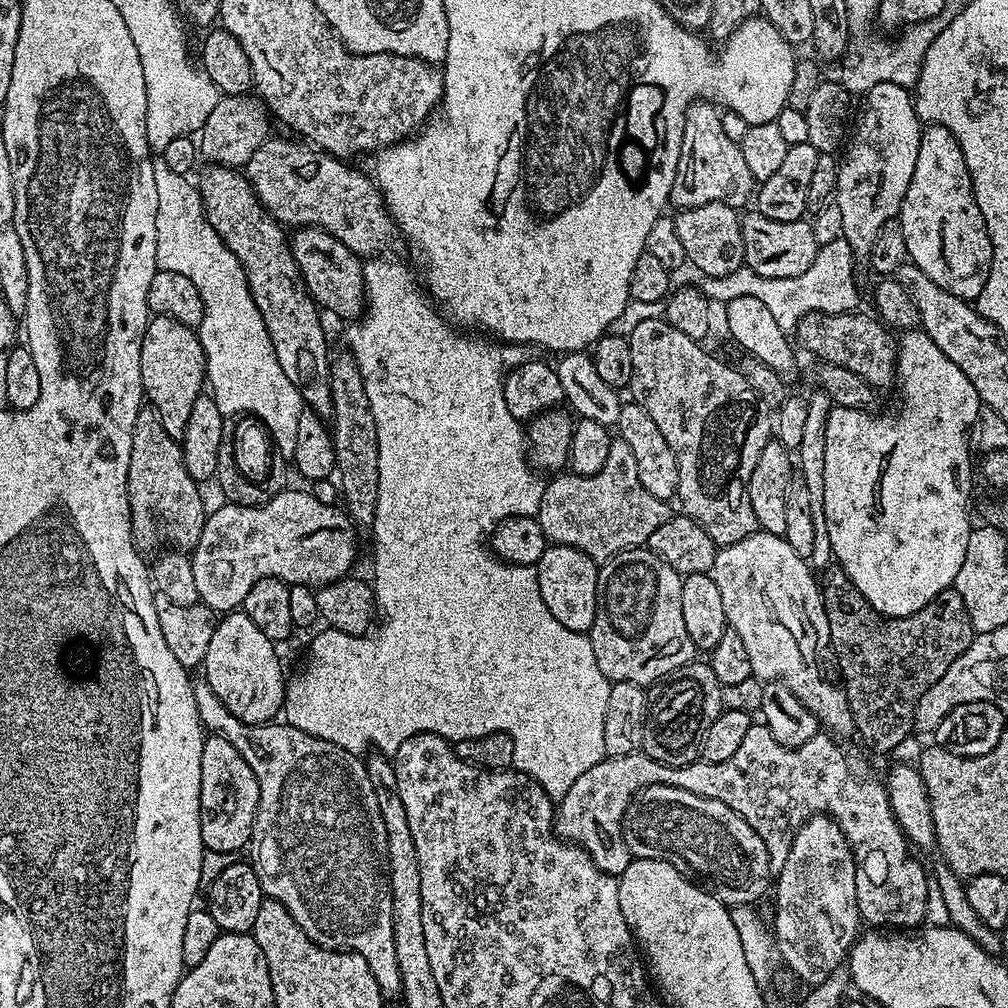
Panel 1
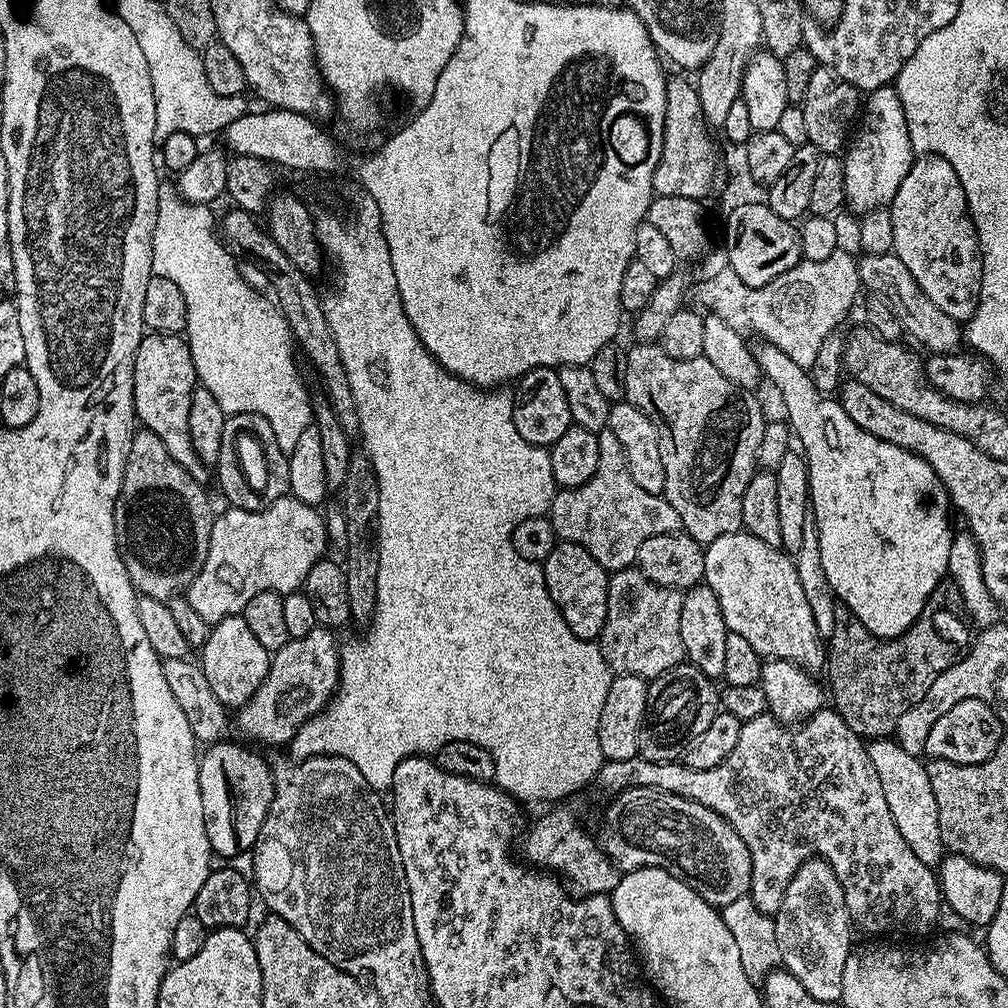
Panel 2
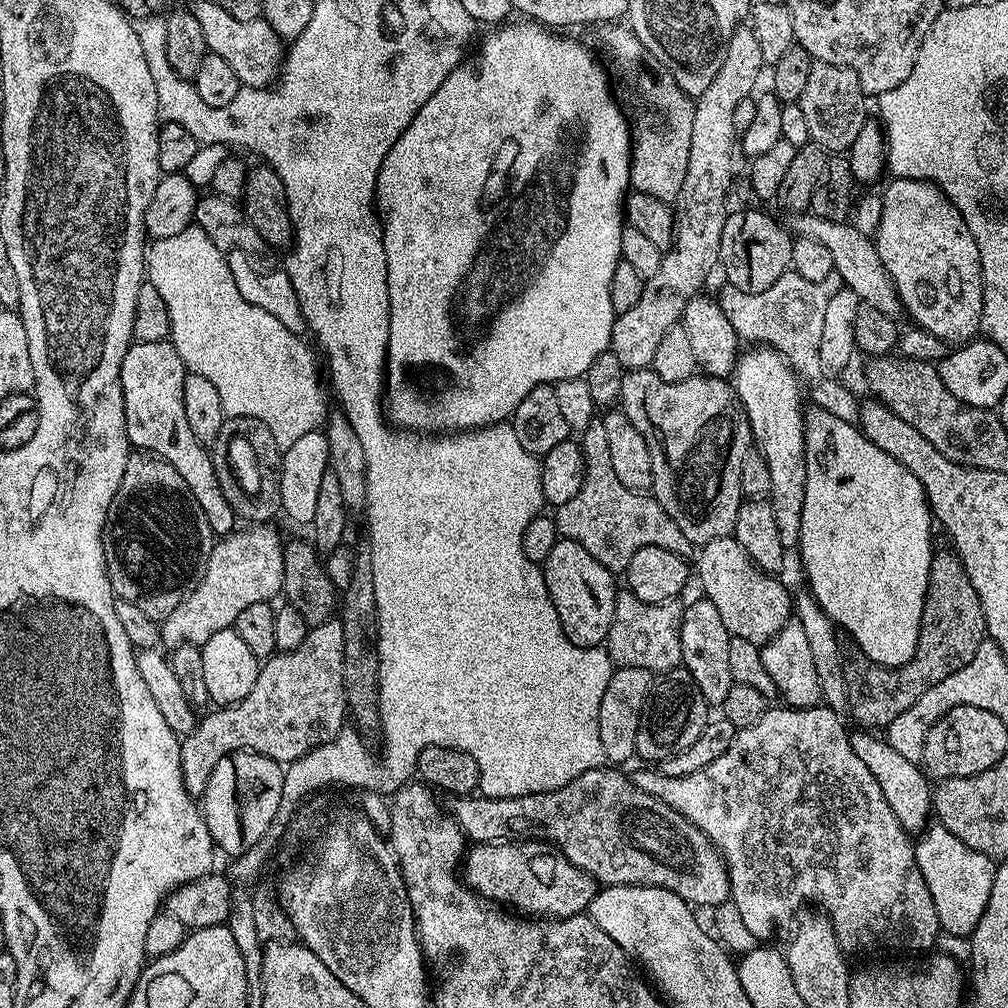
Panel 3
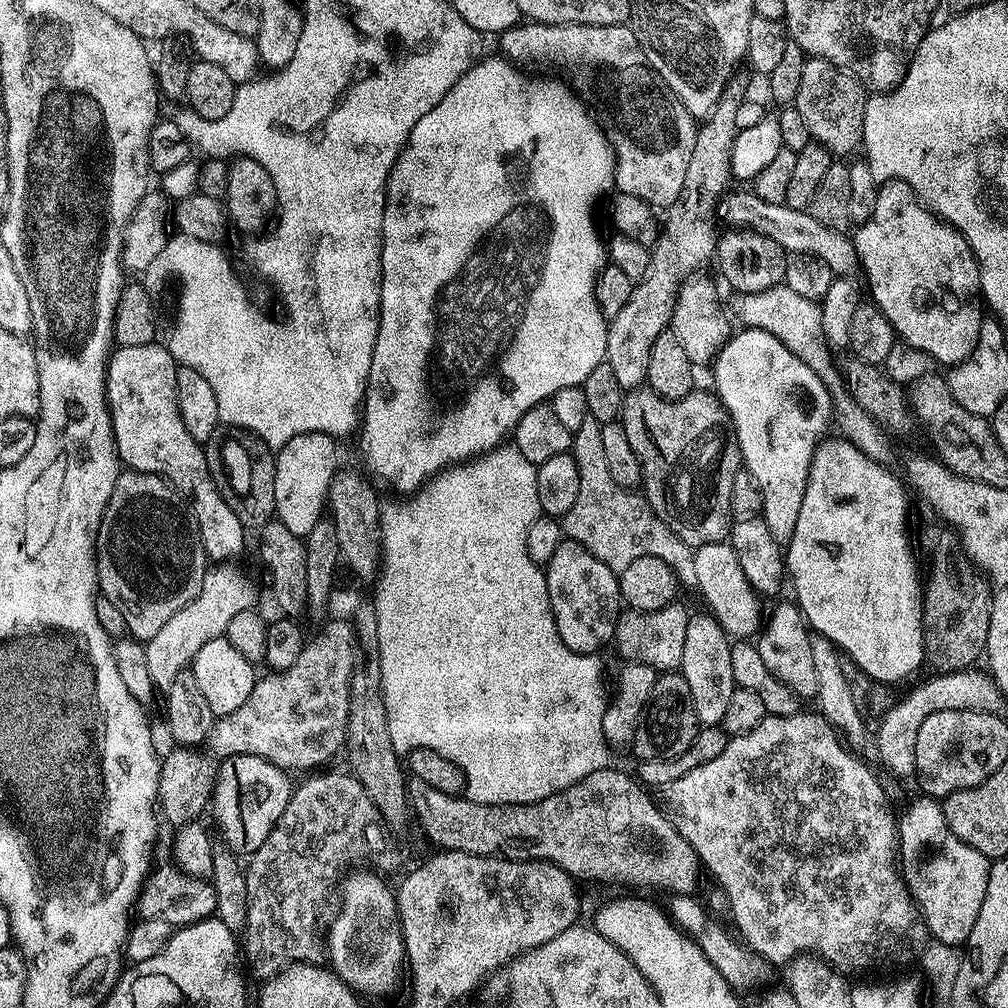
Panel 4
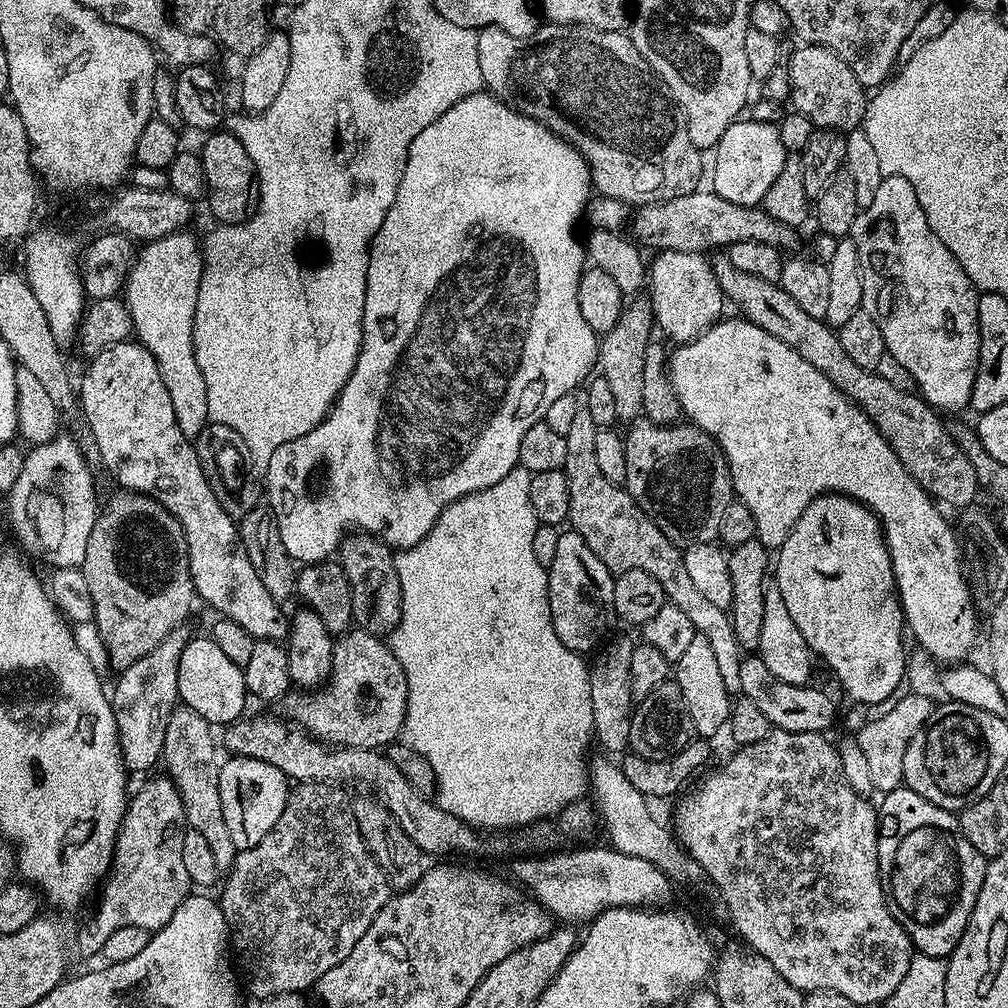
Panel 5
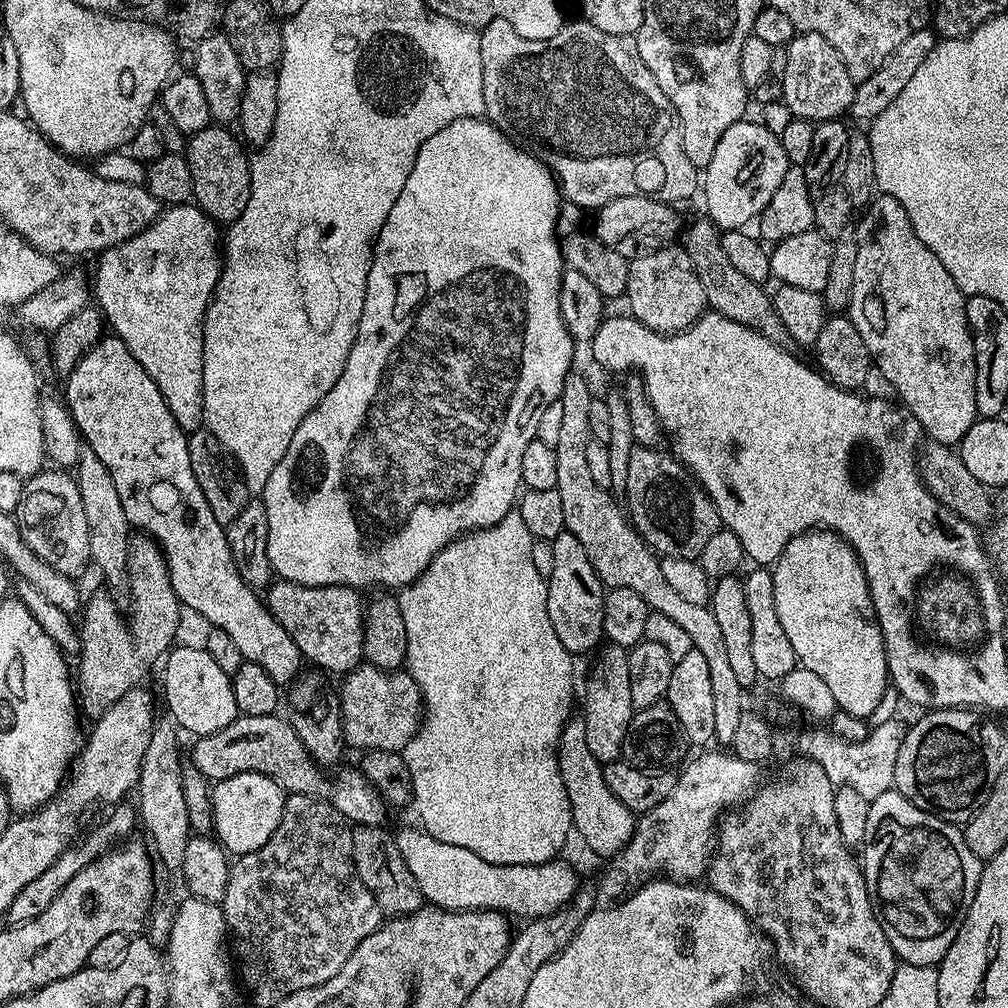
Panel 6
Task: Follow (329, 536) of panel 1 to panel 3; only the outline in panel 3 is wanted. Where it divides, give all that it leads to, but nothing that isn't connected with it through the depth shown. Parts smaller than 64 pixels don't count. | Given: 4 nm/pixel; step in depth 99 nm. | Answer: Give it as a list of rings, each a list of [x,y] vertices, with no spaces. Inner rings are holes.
[[[244,526],[244,529],[241,527],[239,530],[233,530],[213,543],[202,582],[162,621],[160,639],[165,649],[176,649],[182,643],[202,646],[211,636],[218,634],[218,630],[233,627],[238,614],[242,614],[246,606],[254,606],[254,602],[266,604],[275,601],[276,595],[278,597],[281,595],[284,587],[285,541],[280,540],[279,534],[272,528],[252,527],[256,526]]]

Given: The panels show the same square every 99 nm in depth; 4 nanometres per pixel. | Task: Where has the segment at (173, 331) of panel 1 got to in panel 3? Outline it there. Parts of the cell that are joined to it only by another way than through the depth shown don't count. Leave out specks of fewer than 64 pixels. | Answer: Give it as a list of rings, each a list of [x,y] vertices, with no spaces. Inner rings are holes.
[[[168,340],[134,342],[129,346],[126,358],[122,358],[120,375],[128,443],[133,449],[150,452],[170,462],[170,466],[182,474],[182,482],[190,486],[190,494],[194,494],[198,506],[202,506],[202,514],[206,514],[213,533],[222,537],[237,527],[238,517],[230,502],[226,502],[222,486],[218,486],[211,451],[194,438],[194,430],[190,430],[190,422],[186,422],[186,402],[182,402],[185,375],[182,358]]]

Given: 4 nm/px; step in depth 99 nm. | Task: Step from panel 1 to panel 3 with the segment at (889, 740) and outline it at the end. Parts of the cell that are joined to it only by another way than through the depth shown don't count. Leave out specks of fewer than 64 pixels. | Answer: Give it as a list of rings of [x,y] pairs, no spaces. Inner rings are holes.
[[[937,551],[933,555],[932,569],[928,575],[928,589],[922,610],[920,633],[918,634],[918,646],[914,650],[910,662],[906,662],[901,668],[883,668],[863,654],[847,657],[844,666],[845,682],[848,687],[846,708],[848,712],[852,711],[852,716],[860,723],[857,725],[861,729],[887,729],[888,724],[894,722],[894,718],[898,718],[898,714],[902,714],[902,710],[910,710],[910,706],[914,706],[914,702],[918,702],[918,698],[922,698],[922,694],[926,694],[926,690],[930,690],[930,686],[942,682],[942,678],[946,678],[950,674],[954,674],[954,670],[966,666],[966,662],[970,662],[974,658],[978,646],[986,638],[982,602],[962,566],[960,557],[956,555],[955,551],[947,551]]]

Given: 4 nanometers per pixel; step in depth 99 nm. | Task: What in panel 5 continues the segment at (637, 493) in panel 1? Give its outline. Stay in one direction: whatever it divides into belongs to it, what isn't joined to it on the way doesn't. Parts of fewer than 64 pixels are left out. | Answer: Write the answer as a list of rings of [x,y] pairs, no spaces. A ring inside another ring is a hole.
[[[577,403],[574,410],[574,423],[570,425],[570,434],[566,434],[566,462],[563,472],[570,482],[570,510],[568,520],[571,531],[579,534],[598,554],[598,558],[614,574],[626,570],[646,570],[659,582],[664,591],[667,603],[678,606],[686,618],[696,628],[699,635],[710,642],[714,655],[718,658],[718,667],[722,670],[722,682],[726,682],[726,690],[730,694],[740,692],[738,670],[742,659],[742,649],[732,629],[729,613],[718,607],[715,599],[708,596],[696,585],[694,577],[688,573],[684,565],[681,549],[662,534],[662,530],[634,502],[632,495],[621,485],[606,482],[602,470],[598,470],[598,462],[594,459],[594,434],[596,433],[594,418],[590,418],[590,410]]]

